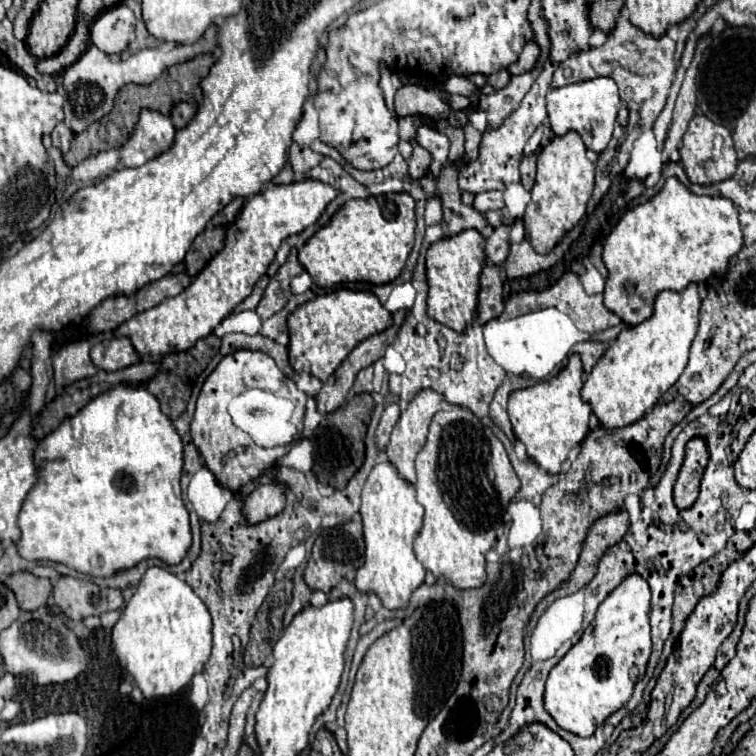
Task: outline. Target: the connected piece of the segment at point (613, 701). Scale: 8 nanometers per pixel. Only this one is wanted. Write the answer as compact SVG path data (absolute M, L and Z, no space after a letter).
M629 574L599 604L597 614L581 640L549 672L545 682L545 710L553 720L577 736L591 736L609 714L625 706L635 682L645 674L651 654L649 584L639 574Z

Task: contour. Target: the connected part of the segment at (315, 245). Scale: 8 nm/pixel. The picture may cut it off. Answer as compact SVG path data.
M407 192L369 196L345 202L331 220L299 248L299 262L321 288L343 282L389 284L401 274L413 240L415 200Z

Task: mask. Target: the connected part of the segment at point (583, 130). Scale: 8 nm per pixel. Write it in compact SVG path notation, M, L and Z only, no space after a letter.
M607 76L553 88L547 94L547 114L551 120L553 134L565 134L569 130L575 130L583 138L585 146L597 154L603 152L611 140L619 106L621 102L617 96L617 84L613 78L607 78Z

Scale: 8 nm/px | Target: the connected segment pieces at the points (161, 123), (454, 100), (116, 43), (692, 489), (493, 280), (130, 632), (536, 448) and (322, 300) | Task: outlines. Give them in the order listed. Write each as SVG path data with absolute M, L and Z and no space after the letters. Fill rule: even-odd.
M141 110L139 122L129 132L127 142L119 150L119 162L123 166L143 166L171 146L175 128L167 116L155 110Z
M461 94L451 96L451 108L453 110L467 110L473 102L475 102L473 96L461 96Z
M117 4L97 16L91 26L91 42L107 52L119 54L129 46L129 38L135 30L135 14L125 4Z
M691 438L685 446L683 466L673 486L673 500L677 508L689 508L697 500L701 476L707 462L709 462L709 452L705 442L701 438Z
M485 266L479 276L479 300L475 324L485 324L503 312L503 280L497 266Z
M149 568L111 630L119 664L135 678L145 698L171 696L203 670L211 654L211 616L193 588L163 568Z
M571 354L569 356L569 362L567 366L543 380L543 382L537 382L535 386L529 386L529 388L521 388L521 390L513 390L509 394L509 418L511 418L511 424L513 424L513 432L515 436L527 446L527 454L547 472L551 474L559 474L561 470L561 462L567 460L569 452L573 446L581 444L583 438L587 436L589 432L589 414L591 414L591 408L589 404L581 398L581 386L583 386L583 366L581 366L581 358L579 354Z
M341 288L331 294L315 296L313 300L305 302L289 316L289 322L287 322L287 326L289 326L289 362L297 372L307 372L311 376L317 376L321 382L325 382L361 340L383 332L389 324L391 324L391 312L385 310L385 306L377 300L377 296L373 292Z

